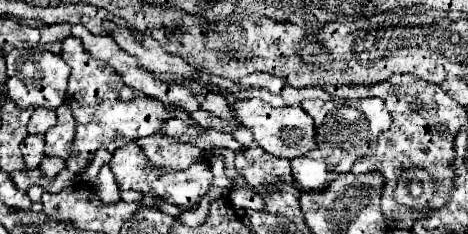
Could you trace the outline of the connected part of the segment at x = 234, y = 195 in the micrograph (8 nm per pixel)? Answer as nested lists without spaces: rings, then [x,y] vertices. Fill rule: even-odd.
[[[236,188],[230,192],[230,202],[236,206],[236,208],[244,208],[244,210],[262,210],[264,208],[264,200],[254,194],[250,188]]]

